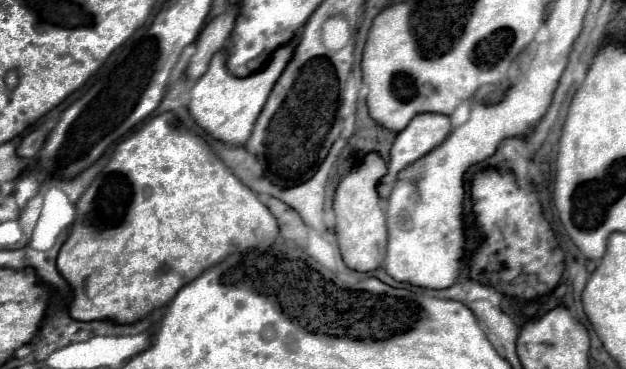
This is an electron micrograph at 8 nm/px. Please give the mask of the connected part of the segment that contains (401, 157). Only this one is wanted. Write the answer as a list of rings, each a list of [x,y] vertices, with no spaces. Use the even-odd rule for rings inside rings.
[[[417,114],[407,128],[403,128],[391,148],[389,170],[379,182],[379,194],[385,200],[395,184],[397,172],[409,166],[411,162],[423,158],[429,150],[439,146],[451,132],[451,118],[445,114]]]

